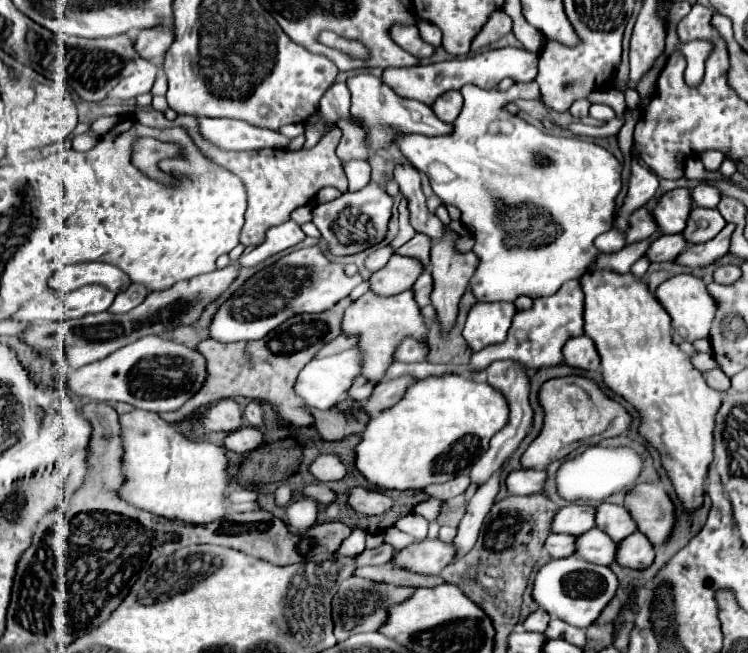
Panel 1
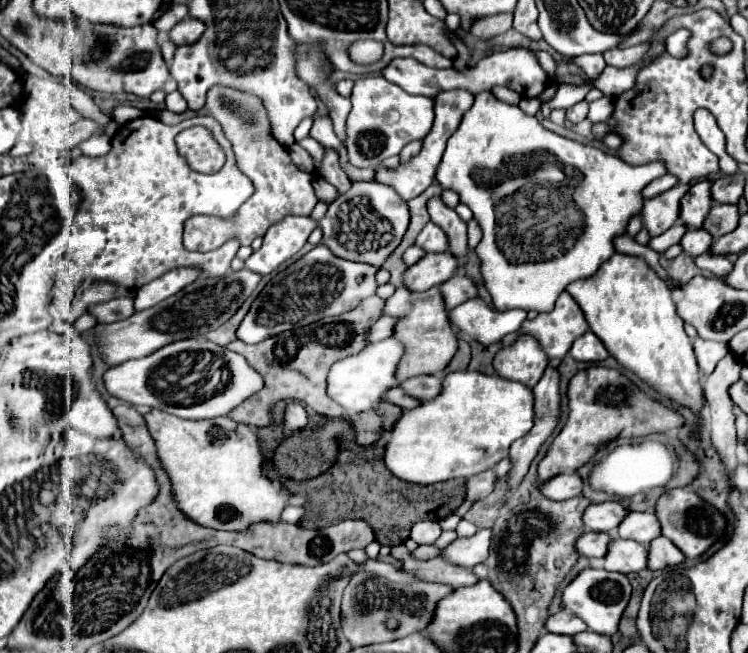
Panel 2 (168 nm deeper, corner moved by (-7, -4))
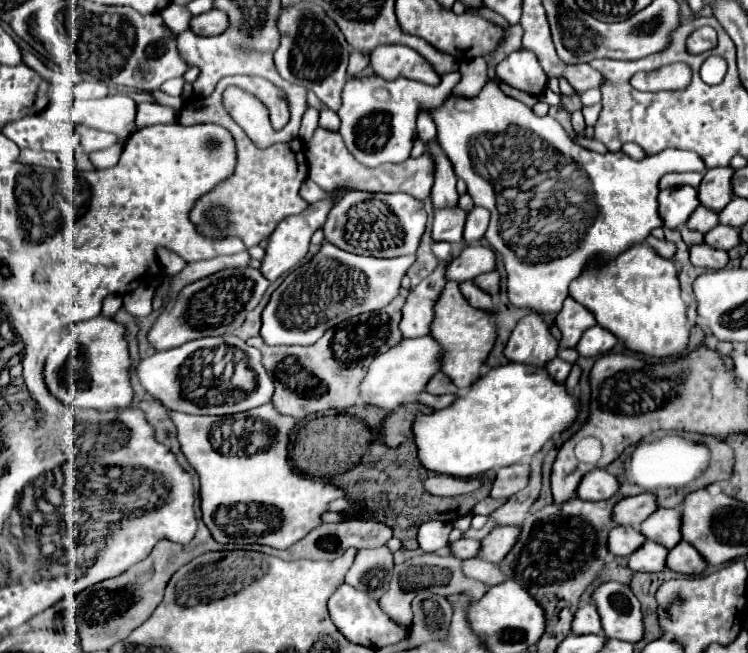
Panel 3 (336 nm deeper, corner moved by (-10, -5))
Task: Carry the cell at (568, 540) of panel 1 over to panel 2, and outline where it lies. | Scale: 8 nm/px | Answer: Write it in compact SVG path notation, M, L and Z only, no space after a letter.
M583 533L577 539L577 553L583 557L603 557L607 553L611 535L607 533Z

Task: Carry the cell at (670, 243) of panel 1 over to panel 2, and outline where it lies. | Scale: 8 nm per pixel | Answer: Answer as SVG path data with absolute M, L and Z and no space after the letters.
M689 229L685 233L685 237L681 239L681 249L685 255L691 255L691 257L699 257L701 253L709 251L713 243L713 237L705 231L705 229Z

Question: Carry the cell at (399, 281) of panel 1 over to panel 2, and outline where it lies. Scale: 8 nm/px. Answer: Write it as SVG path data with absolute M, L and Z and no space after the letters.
M427 253L415 265L405 269L403 285L407 289L427 291L427 289L447 281L455 273L457 267L459 267L457 259L451 257L449 253Z

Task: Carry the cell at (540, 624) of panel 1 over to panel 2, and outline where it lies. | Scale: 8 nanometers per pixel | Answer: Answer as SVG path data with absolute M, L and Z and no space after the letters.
M559 611L545 621L545 631L557 633L557 635L575 635L585 629L587 629L585 623L581 619L577 619L575 615L571 615L569 611Z

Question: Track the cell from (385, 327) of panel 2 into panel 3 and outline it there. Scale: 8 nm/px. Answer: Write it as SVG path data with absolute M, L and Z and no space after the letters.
M452 258L440 262L436 270L424 278L406 300L406 306L402 310L402 322L400 330L404 338L416 338L430 334L430 324L434 318L434 304L438 302L444 286L446 286L446 268Z

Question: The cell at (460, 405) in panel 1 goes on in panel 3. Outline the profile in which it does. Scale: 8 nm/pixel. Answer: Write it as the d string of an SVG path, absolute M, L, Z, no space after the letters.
M510 362L506 366L492 368L488 374L480 376L466 394L454 400L452 406L436 410L432 414L420 414L414 422L414 442L418 446L418 458L424 468L438 474L472 478L486 470L498 470L532 458L556 432L560 434L568 430L578 420L578 414L580 398L576 394L570 394L564 382L552 380L544 366Z

